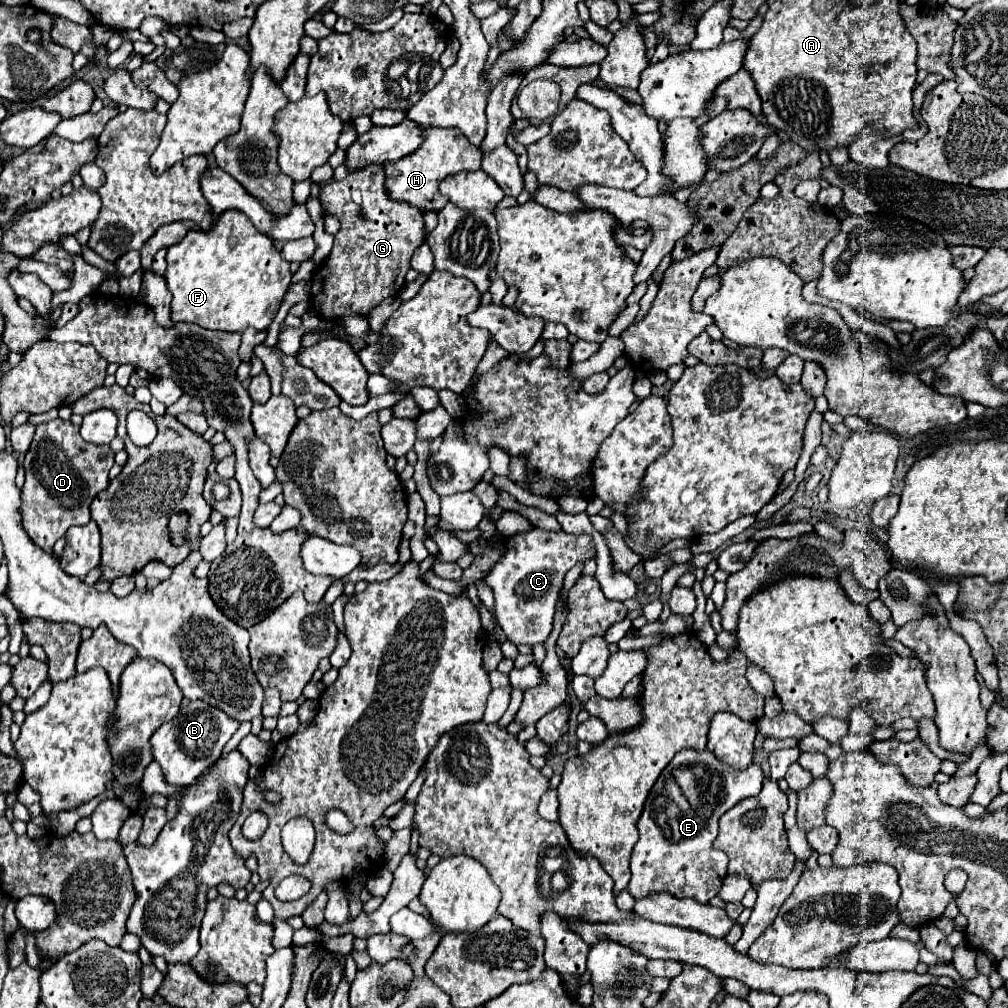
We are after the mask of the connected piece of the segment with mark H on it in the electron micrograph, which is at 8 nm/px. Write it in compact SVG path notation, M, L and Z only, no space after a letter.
M431 127L425 129L425 139L415 153L403 157L401 161L395 161L393 165L383 165L385 189L393 201L417 207L421 213L441 211L447 203L447 197L441 195L439 183L449 175L455 175L459 171L477 171L479 167L481 167L479 147L471 145L459 129Z

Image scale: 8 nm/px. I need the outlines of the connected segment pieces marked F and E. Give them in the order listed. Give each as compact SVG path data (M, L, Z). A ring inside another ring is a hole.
M237 209L225 211L211 231L189 231L185 239L167 249L167 271L165 271L167 289L173 295L171 301L171 319L175 323L197 323L205 329L219 331L237 331L241 333L247 327L267 329L275 319L281 299L291 285L289 263L281 257L281 251L273 245L271 237L257 233L255 225Z
M681 749L673 761L665 767L665 771L661 771L659 779L655 781L645 809L637 821L637 829L639 829L639 841L633 847L633 855L631 855L631 881L627 891L635 897L635 899L643 899L649 897L651 893L671 893L677 899L695 899L699 903L709 903L713 897L717 897L723 879L727 875L727 857L725 853L717 851L713 847L713 841L717 837L717 823L719 817L729 811L731 807L735 807L739 801L747 799L747 797L755 797L761 791L763 785L763 769L755 763L751 763L747 769L737 771L725 763L721 763L713 753L705 751L695 751L695 749ZM673 779L679 783L679 787L683 789L683 793L687 795L687 801L665 801L665 785L673 783ZM691 789L697 789L699 801L691 801Z

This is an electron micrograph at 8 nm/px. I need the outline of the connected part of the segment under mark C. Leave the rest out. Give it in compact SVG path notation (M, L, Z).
M531 529L521 531L503 541L505 553L483 577L493 589L497 621L507 639L515 645L537 645L545 641L553 629L553 615L565 573L577 563L595 559L595 545L591 535L571 535L565 531Z

